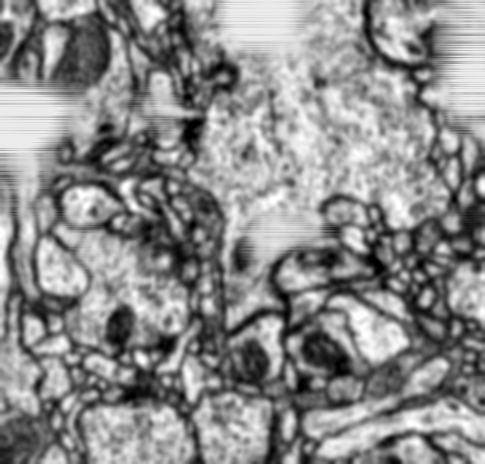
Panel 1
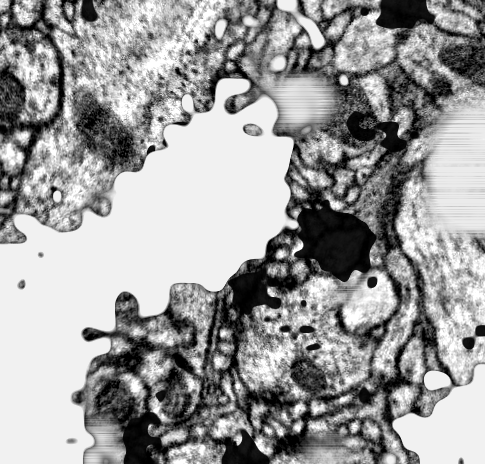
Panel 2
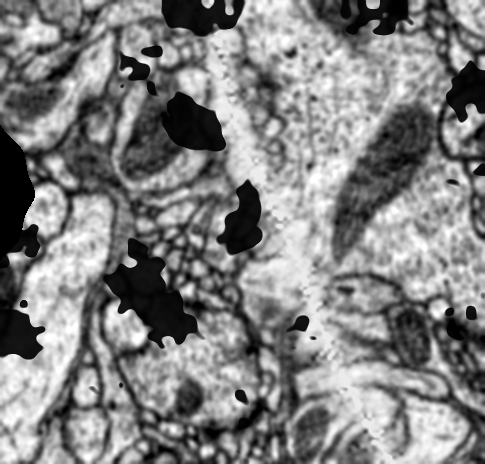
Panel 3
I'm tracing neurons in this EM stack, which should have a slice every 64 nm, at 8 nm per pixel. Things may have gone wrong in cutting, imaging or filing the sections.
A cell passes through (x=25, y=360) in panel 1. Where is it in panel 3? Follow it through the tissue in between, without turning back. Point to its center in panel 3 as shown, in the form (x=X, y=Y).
(x=55, y=461)

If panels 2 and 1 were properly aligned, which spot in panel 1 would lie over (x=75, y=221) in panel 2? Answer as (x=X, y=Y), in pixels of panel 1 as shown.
(x=371, y=162)

